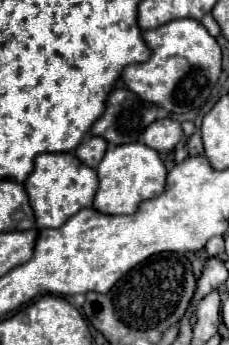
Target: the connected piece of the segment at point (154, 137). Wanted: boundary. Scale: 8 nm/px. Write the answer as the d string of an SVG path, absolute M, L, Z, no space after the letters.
M163 118L163 120L155 120L143 136L143 142L157 150L157 152L169 152L177 146L177 142L183 138L183 130L181 124L177 120L171 118Z

